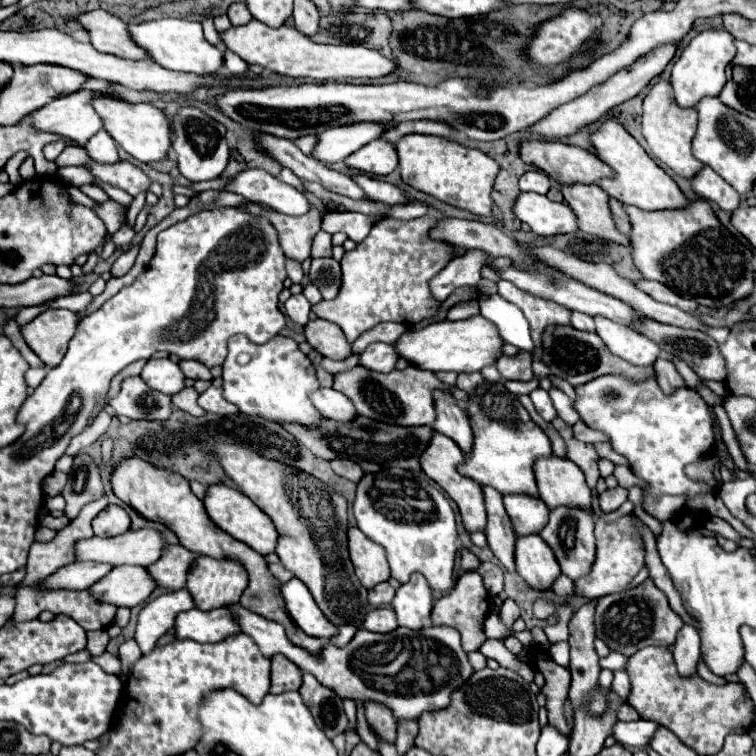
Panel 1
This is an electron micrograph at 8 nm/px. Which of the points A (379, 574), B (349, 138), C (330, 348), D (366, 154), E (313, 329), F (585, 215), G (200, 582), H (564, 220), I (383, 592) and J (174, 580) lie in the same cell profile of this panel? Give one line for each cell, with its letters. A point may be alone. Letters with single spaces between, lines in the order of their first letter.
A
B
C E
D
F
G
H
I
J

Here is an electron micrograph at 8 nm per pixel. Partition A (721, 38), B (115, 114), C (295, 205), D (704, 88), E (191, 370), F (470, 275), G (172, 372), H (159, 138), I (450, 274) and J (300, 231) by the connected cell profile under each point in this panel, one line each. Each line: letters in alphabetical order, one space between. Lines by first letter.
A D
B H
C
E
F I
G
J

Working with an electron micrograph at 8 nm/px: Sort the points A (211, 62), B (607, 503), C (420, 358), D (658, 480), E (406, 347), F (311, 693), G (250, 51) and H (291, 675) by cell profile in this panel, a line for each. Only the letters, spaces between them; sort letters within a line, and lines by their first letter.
A
B
C E
D
F
G
H

